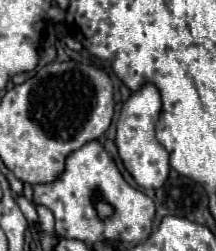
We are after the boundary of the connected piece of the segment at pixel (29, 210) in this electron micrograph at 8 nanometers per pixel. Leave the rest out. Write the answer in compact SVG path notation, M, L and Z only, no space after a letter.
M16 197L16 199L18 199L18 205L20 205L20 209L22 209L22 213L24 213L26 221L28 221L30 225L34 225L34 227L36 227L36 221L38 221L36 207L34 207L26 197Z

